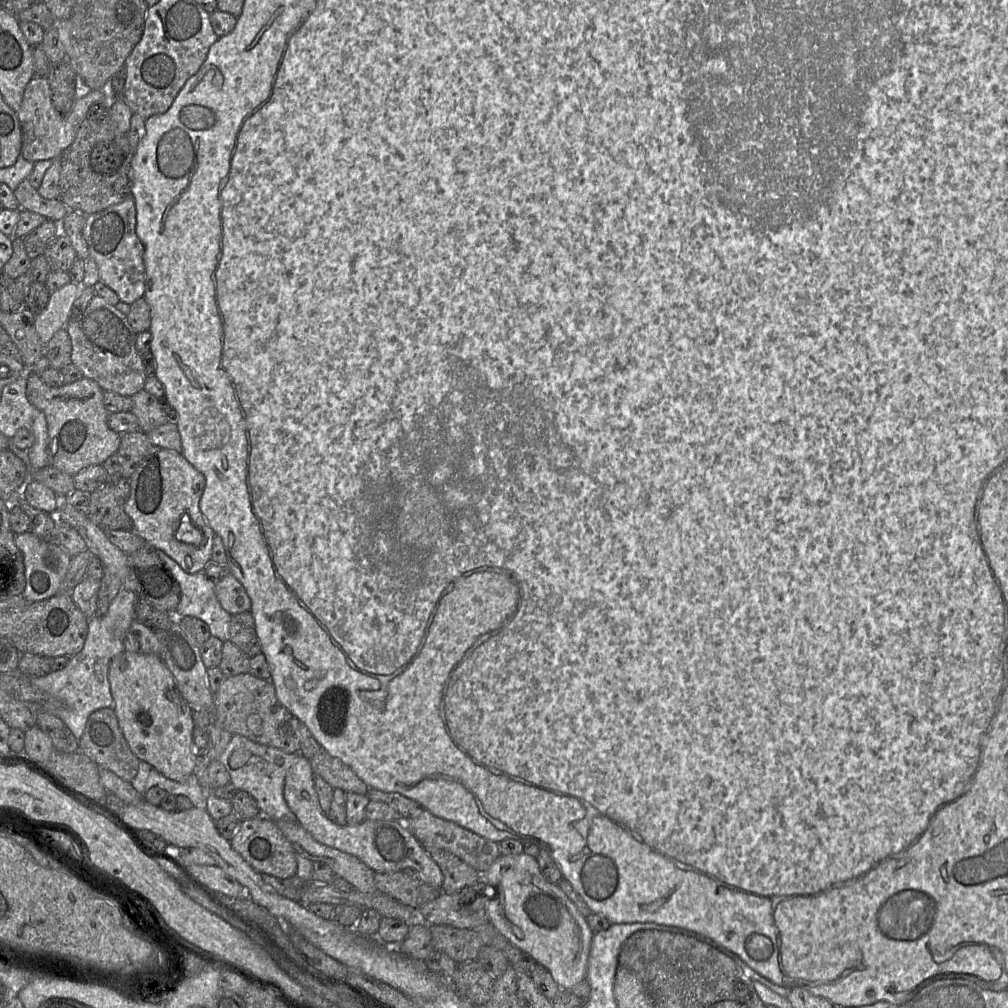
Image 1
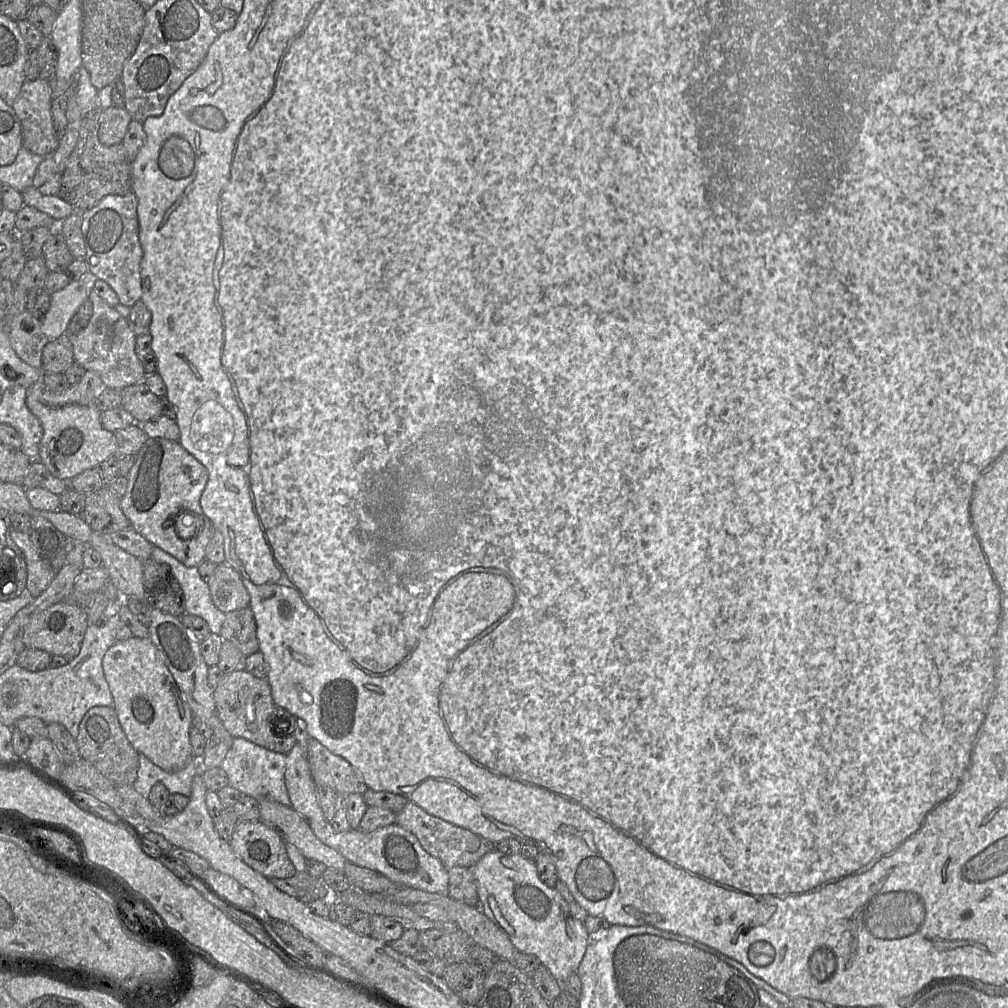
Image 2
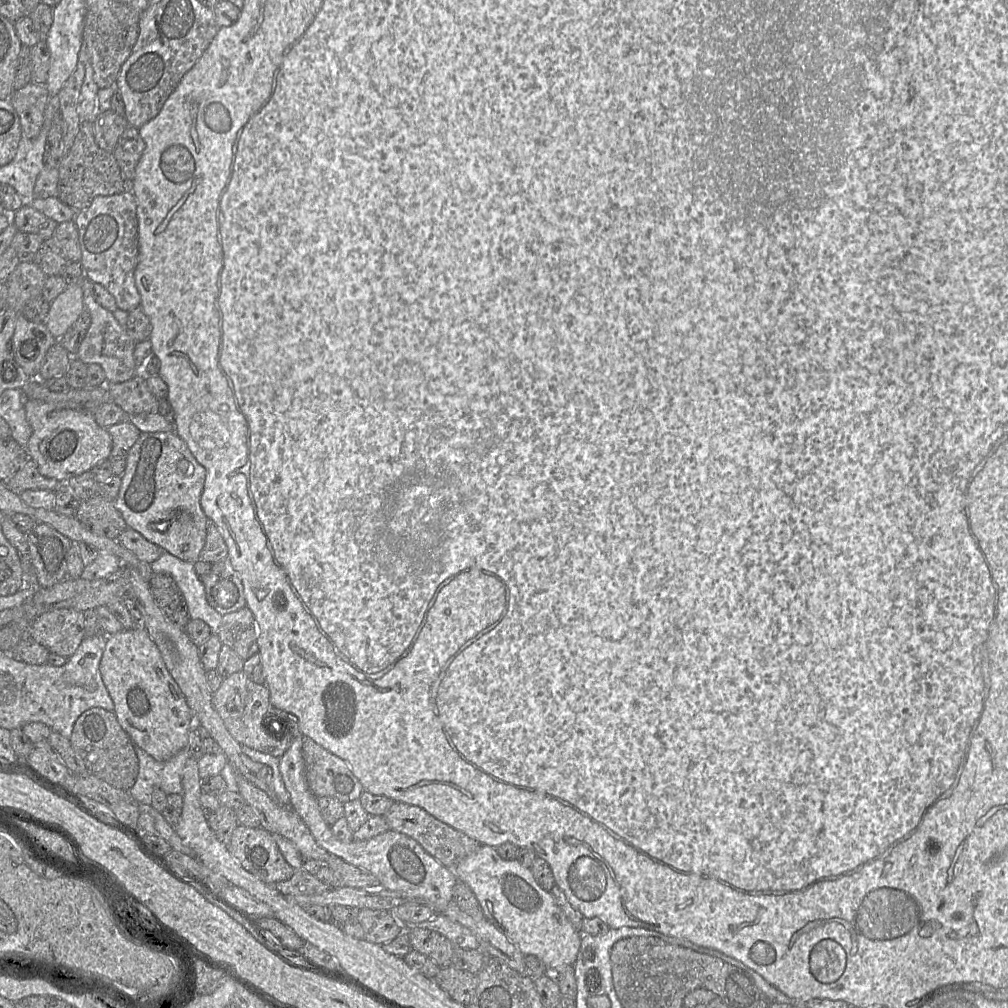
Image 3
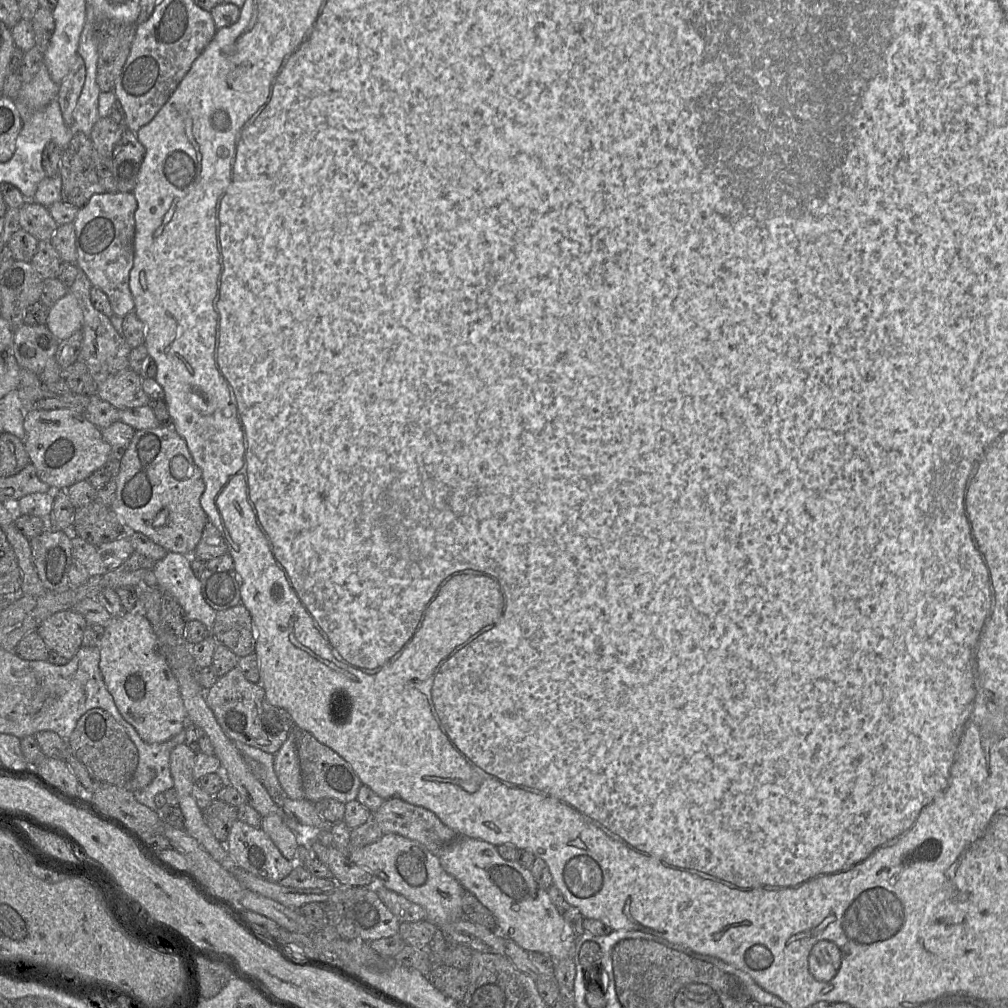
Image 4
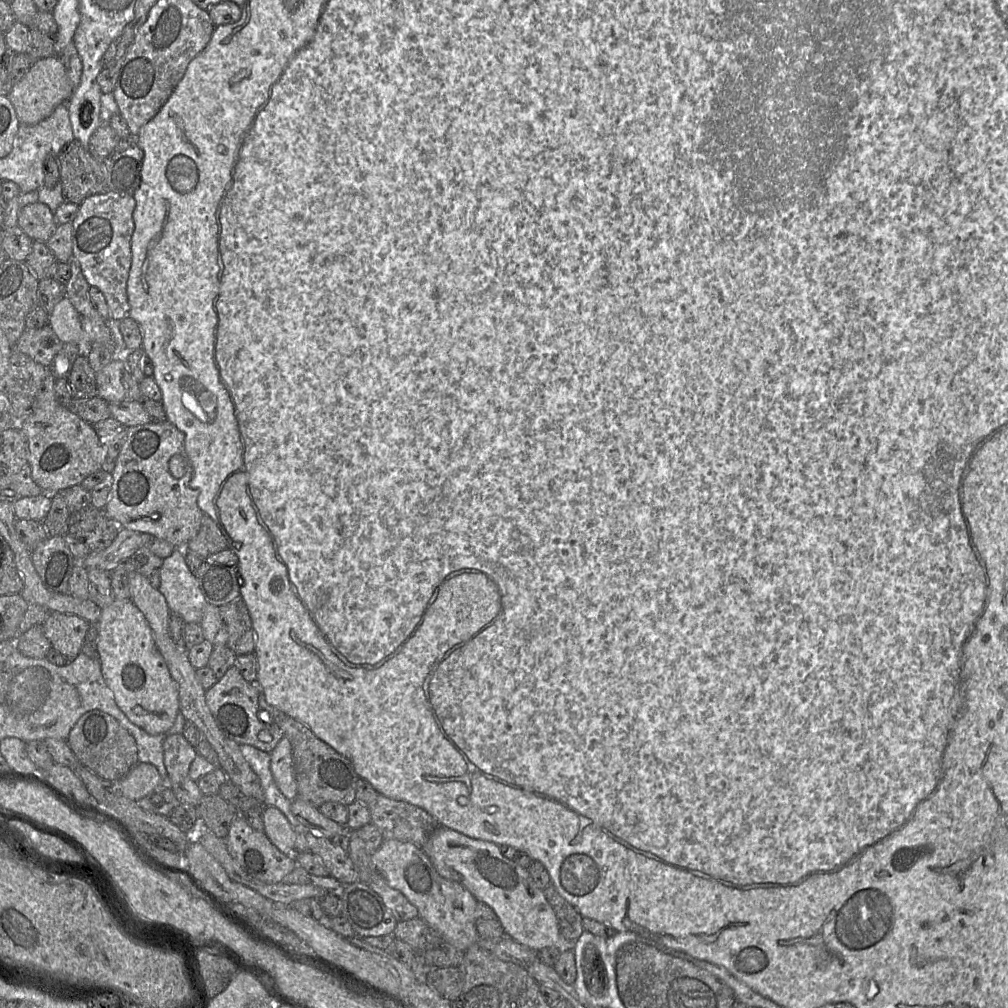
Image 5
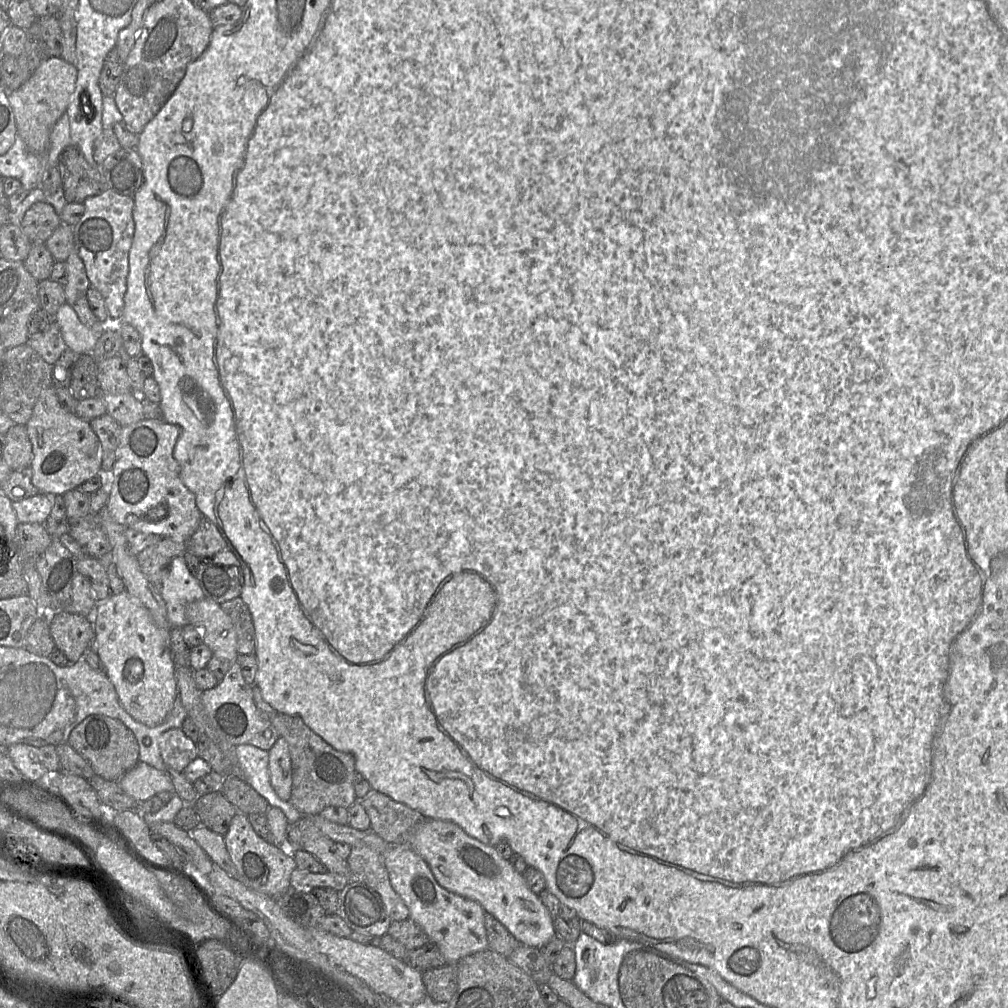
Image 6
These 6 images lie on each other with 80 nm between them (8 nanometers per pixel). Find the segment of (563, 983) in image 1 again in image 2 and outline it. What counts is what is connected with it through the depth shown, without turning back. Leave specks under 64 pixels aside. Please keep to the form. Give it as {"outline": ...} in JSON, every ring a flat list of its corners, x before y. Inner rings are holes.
{"outline":[[495,848,471,871,477,884,479,909,507,935,518,951,536,956,559,982,576,973,587,948,589,933,584,922,572,916,560,893,542,882,533,861,521,854,504,854]]}

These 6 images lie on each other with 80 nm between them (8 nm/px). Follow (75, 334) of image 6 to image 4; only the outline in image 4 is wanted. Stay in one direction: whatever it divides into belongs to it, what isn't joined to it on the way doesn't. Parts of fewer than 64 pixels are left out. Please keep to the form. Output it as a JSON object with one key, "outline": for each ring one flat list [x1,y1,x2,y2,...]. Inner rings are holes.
{"outline":[[70,291,49,308,46,326,59,340,65,340,82,330,83,312]]}

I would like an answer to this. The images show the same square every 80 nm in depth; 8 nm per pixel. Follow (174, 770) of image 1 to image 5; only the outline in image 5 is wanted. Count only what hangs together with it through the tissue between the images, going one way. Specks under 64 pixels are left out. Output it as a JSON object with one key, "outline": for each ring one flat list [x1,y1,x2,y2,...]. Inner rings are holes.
{"outline":[[115,599,109,606,101,608,95,626,102,675,118,707,133,724,149,735,167,732,180,713,179,692,143,613,131,599]]}

